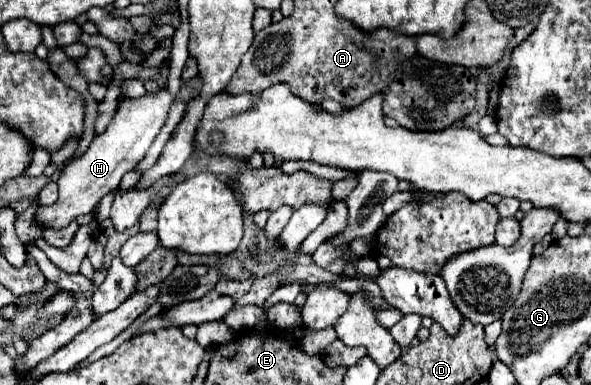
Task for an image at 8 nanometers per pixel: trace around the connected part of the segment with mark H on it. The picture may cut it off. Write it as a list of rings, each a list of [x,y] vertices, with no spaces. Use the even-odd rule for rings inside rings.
[[[193,77],[187,81],[181,79],[179,95],[171,95],[171,91],[163,87],[157,93],[145,93],[143,97],[137,99],[125,99],[119,105],[117,113],[113,115],[111,123],[107,125],[105,133],[97,135],[91,141],[89,149],[79,159],[73,159],[61,169],[61,175],[57,179],[59,199],[49,207],[41,207],[41,205],[37,207],[37,217],[35,217],[37,223],[53,229],[61,229],[67,227],[71,221],[75,221],[79,215],[91,215],[95,211],[95,205],[101,201],[101,197],[115,191],[119,187],[121,177],[129,171],[135,171],[139,163],[145,159],[157,133],[163,129],[167,115],[175,105],[175,99],[187,105],[189,101],[199,97],[201,83],[203,83],[201,77]]]

